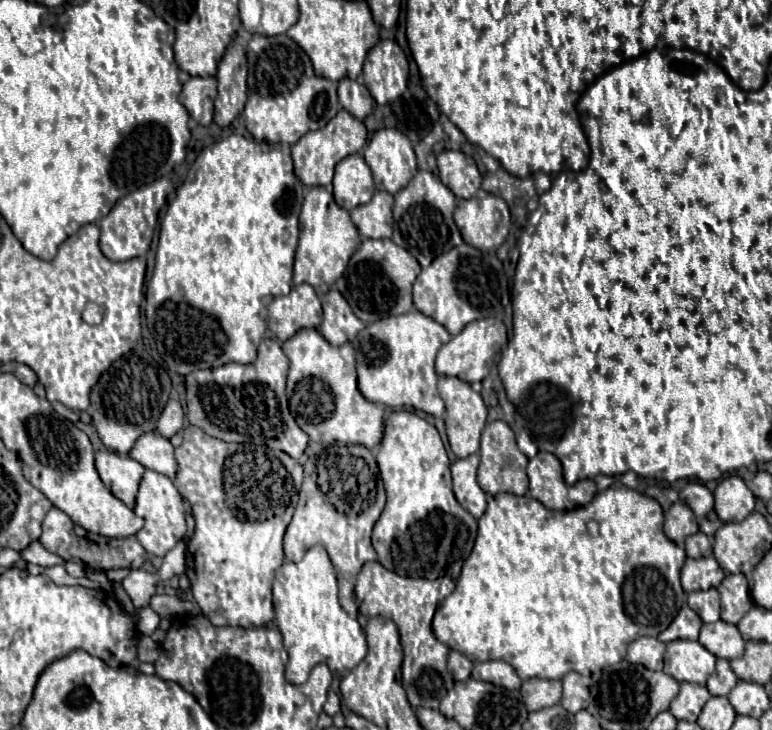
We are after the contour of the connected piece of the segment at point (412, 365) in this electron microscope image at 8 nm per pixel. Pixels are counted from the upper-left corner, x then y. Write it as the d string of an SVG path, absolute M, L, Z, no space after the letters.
M412 311L398 317L386 317L376 323L366 325L356 337L356 369L358 369L358 389L360 393L380 405L388 407L412 407L428 415L440 417L444 413L444 403L434 395L434 359L438 349L450 341L450 333L434 319Z

